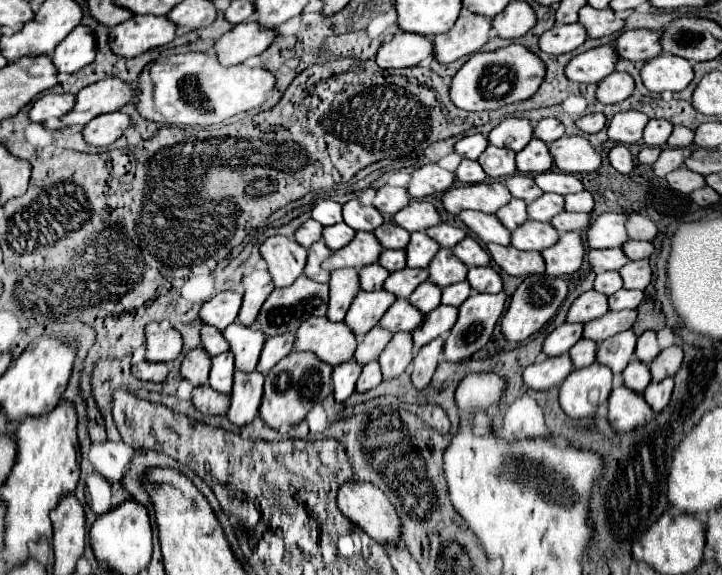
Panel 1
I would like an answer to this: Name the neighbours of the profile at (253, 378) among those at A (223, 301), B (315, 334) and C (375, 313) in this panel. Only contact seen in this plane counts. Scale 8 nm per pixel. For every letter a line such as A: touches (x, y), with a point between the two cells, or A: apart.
A: apart
B: apart
C: apart

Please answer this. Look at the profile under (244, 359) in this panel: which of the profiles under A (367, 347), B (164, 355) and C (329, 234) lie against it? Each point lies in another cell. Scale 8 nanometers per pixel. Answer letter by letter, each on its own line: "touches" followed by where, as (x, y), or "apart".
A: apart
B: apart
C: apart

